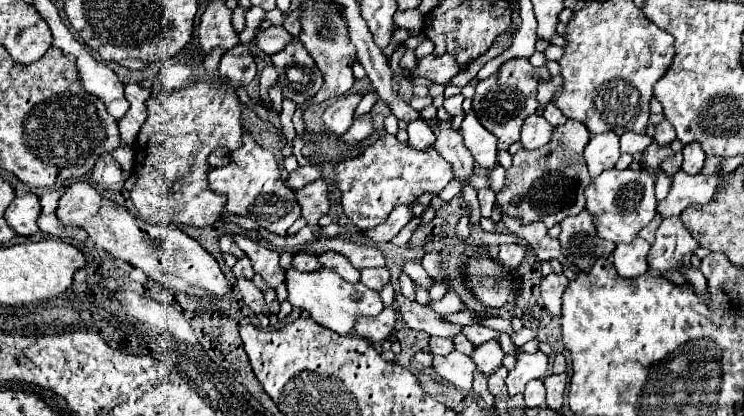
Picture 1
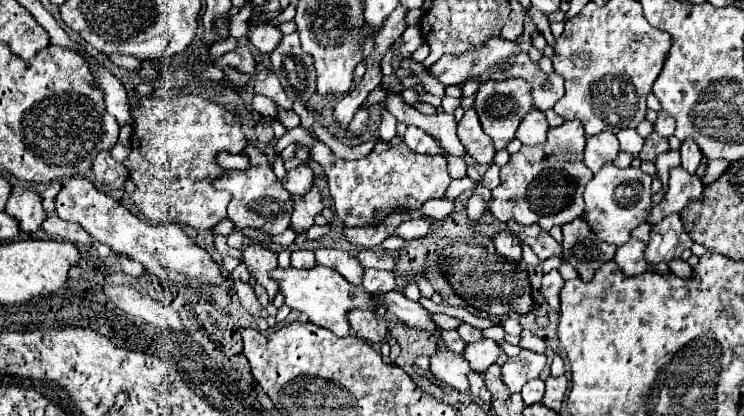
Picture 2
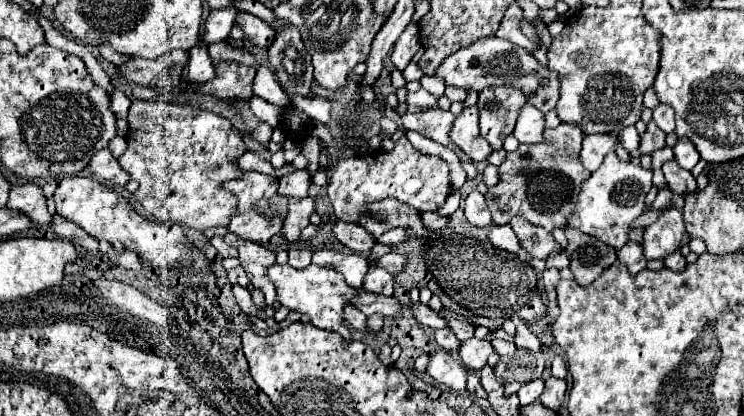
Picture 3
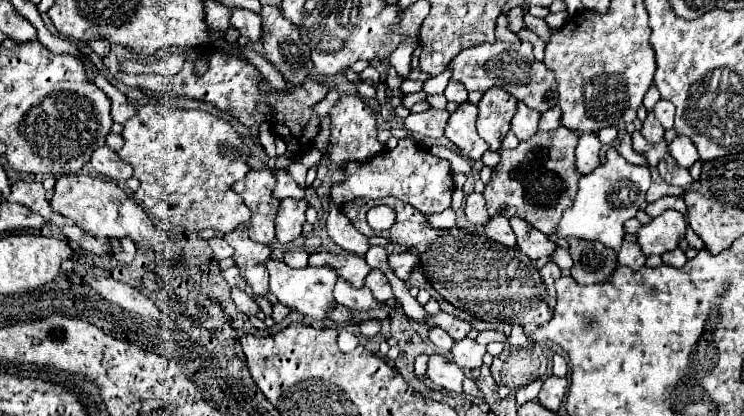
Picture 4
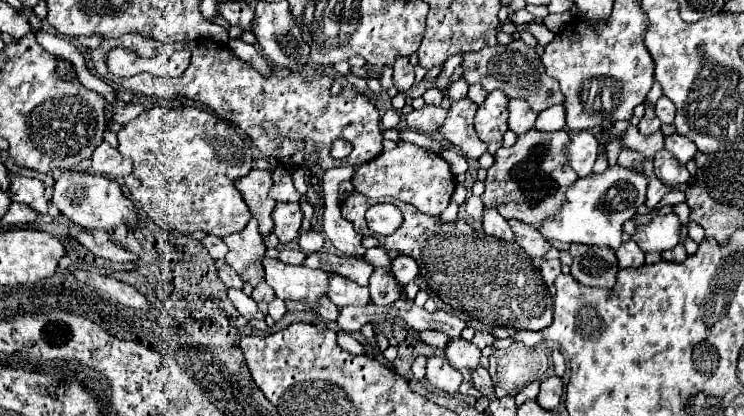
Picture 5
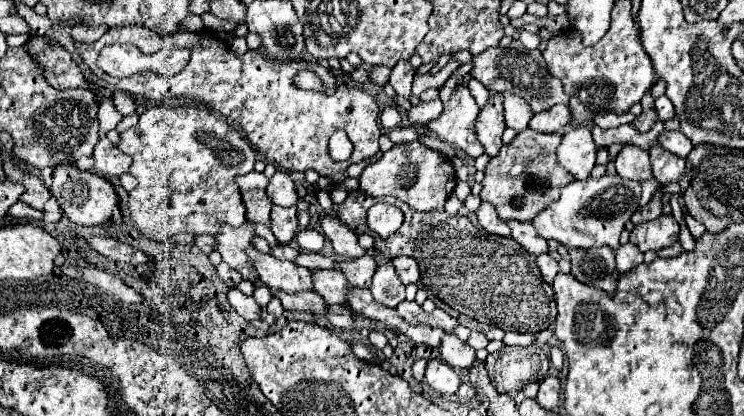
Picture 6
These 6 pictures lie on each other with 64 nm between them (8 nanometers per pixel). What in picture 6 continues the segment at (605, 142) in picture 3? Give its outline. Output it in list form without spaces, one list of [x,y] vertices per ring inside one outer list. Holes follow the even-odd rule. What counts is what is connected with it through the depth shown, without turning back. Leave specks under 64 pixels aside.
[[[572,126],[562,134],[562,142],[556,150],[558,162],[564,170],[568,170],[576,180],[584,180],[590,176],[596,164],[596,144],[592,140],[588,126]]]

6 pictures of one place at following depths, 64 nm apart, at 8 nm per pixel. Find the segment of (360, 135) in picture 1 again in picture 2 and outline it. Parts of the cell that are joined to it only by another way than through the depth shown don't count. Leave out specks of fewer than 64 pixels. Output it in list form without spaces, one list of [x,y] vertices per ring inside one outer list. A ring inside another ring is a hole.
[[[360,106],[360,110],[354,114],[352,122],[350,122],[350,130],[358,136],[358,134],[364,134],[368,128],[368,110],[364,106]]]

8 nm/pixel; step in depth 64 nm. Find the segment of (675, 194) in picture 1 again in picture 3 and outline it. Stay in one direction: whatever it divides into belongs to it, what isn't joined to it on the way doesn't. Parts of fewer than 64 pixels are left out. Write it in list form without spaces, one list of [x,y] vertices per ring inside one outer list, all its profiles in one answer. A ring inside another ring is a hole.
[[[674,160],[666,162],[662,166],[662,172],[664,172],[664,178],[666,178],[666,182],[668,182],[668,186],[670,186],[670,190],[674,194],[686,196],[686,194],[696,192],[696,180],[694,180],[694,176],[688,170],[680,168]],[[646,210],[636,222],[632,222],[632,226],[630,226],[630,230],[634,230],[634,228],[646,228],[646,226],[650,226],[652,222],[656,222],[658,220],[658,216],[660,216],[662,212],[654,212],[654,210]]]

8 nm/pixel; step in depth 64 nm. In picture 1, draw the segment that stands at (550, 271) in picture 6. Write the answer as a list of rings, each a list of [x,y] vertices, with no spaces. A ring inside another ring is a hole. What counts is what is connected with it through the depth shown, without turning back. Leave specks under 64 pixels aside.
[[[550,272],[548,276],[542,278],[542,298],[546,308],[554,314],[560,316],[560,308],[562,308],[562,294],[568,286],[568,278],[564,274],[556,274]]]

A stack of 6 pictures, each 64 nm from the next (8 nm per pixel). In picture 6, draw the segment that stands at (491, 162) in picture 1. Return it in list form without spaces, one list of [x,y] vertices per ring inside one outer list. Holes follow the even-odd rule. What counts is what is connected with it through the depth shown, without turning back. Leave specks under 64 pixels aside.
[[[456,84],[448,102],[444,102],[444,110],[436,122],[430,122],[428,128],[440,138],[456,148],[464,150],[470,158],[478,158],[484,154],[482,144],[476,138],[474,122],[478,118],[478,104],[474,102],[466,84]]]

